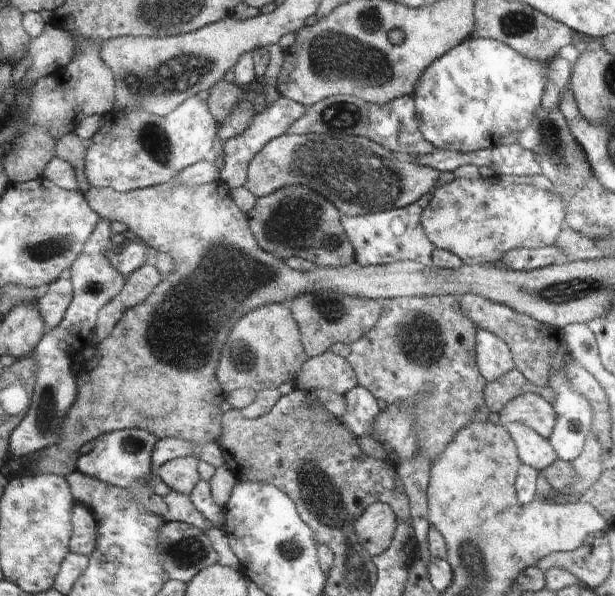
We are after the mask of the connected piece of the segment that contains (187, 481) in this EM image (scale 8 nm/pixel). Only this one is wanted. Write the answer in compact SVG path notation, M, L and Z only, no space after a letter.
M182 457L168 461L155 471L171 491L189 497L201 480L198 464L199 460L194 457Z

